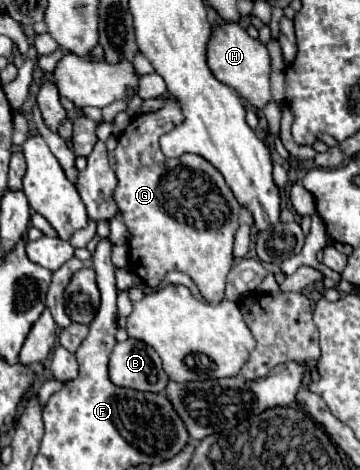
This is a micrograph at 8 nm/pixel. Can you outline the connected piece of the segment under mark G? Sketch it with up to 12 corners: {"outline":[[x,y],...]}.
{"outline":[[169,97],[109,163],[129,265],[221,303],[239,205],[201,155],[167,159]]}

